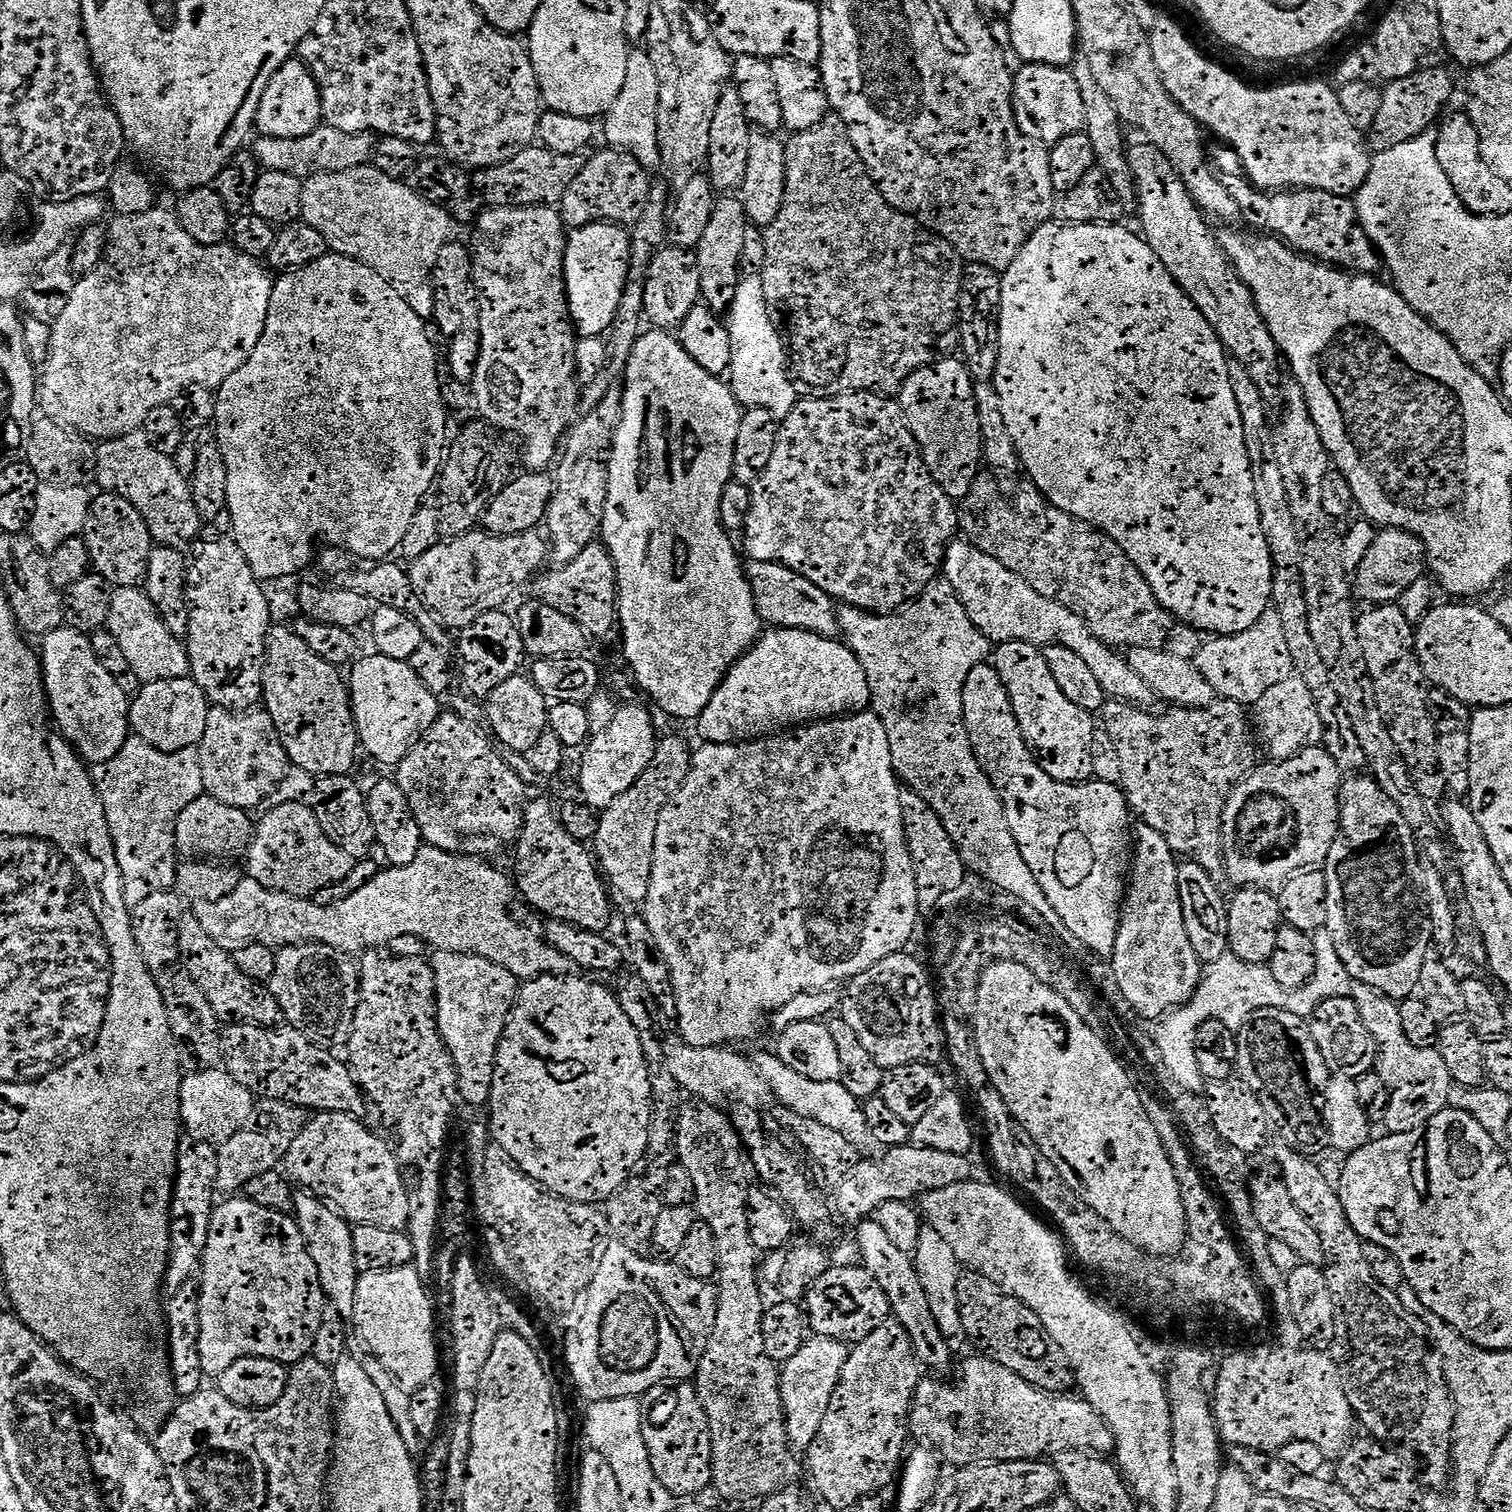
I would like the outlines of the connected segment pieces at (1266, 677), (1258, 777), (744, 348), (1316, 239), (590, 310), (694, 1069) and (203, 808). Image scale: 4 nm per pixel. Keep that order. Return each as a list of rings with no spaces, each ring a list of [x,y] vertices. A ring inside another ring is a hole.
[[[1269,606],[1264,613],[1242,634],[1216,636],[1203,641],[1194,658],[1198,674],[1210,682],[1217,697],[1233,700],[1245,706],[1251,706],[1270,686],[1277,685],[1294,676],[1290,662],[1290,650],[1286,647],[1286,638],[1282,631],[1282,622],[1278,619],[1276,608]]]
[[[1322,746],[1308,748],[1286,761],[1280,763],[1268,762],[1264,766],[1265,768],[1253,767],[1245,775],[1244,779],[1228,795],[1228,801],[1222,810],[1222,818],[1220,819],[1220,846],[1224,855],[1223,875],[1225,877],[1229,876],[1236,883],[1236,886],[1240,888],[1278,890],[1291,876],[1295,876],[1296,873],[1312,870],[1317,866],[1323,865],[1324,859],[1330,854],[1330,846],[1334,846],[1334,838],[1340,829],[1340,785],[1342,783],[1342,773],[1338,765],[1334,762],[1334,758],[1330,758],[1330,754]]]
[[[744,276],[741,279],[734,294],[732,307],[726,313],[726,319],[728,319],[726,327],[732,347],[730,365],[732,393],[745,409],[770,410],[775,420],[782,422],[794,410],[798,399],[797,385],[790,375],[790,353],[786,347],[785,337],[781,329],[780,332],[776,329],[777,321],[768,313],[764,287],[759,276]]]
[[[1240,174],[1225,175],[1223,182],[1238,202],[1239,219],[1252,227],[1249,229],[1275,236],[1301,256],[1310,256],[1322,264],[1331,264],[1333,268],[1353,274],[1376,274],[1381,271],[1382,257],[1360,225],[1355,203],[1349,197],[1326,194],[1313,188],[1265,190],[1254,187]]]
[[[587,224],[585,228],[577,228],[569,231],[564,246],[564,293],[568,296],[568,317],[572,320],[572,326],[581,337],[599,336],[607,333],[609,326],[614,322],[614,314],[618,314],[618,302],[622,302],[622,294],[628,285],[628,260],[632,257],[632,238],[627,227],[618,224]]]
[[[673,1038],[664,1044],[664,1061],[674,1082],[678,1082],[678,1086],[697,1101],[720,1106],[723,1100],[736,1099],[736,1102],[748,1106],[755,1105],[755,1100],[765,1095],[766,1089],[756,1074],[753,1061],[732,1051],[736,1050],[728,1046],[699,1048],[690,1046],[685,1040]]]
[[[201,794],[199,798],[190,802],[176,815],[174,839],[177,853],[190,860],[219,860],[221,862],[235,861],[237,859],[235,856],[243,857],[247,853],[254,835],[254,820],[251,820],[248,816],[251,815],[243,808],[226,806],[214,799],[213,796]]]

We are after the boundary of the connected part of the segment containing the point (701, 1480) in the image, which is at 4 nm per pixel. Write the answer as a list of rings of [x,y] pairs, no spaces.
[[[680,1382],[673,1388],[676,1388],[673,1392],[667,1392],[669,1389],[661,1386],[646,1393],[642,1438],[646,1442],[650,1466],[654,1466],[654,1474],[658,1474],[658,1482],[662,1482],[674,1498],[696,1498],[712,1482],[710,1426],[695,1383]]]

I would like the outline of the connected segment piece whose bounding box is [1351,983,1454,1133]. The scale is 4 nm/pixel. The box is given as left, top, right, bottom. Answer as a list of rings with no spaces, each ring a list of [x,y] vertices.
[[[1353,983],[1352,1000],[1358,1006],[1358,1014],[1362,1014],[1362,1023],[1376,1043],[1378,1071],[1382,1082],[1388,1087],[1388,1109],[1384,1111],[1383,1127],[1389,1133],[1409,1132],[1415,1128],[1423,1128],[1434,1114],[1449,1107],[1448,1095],[1454,1086],[1446,1063],[1435,1047],[1422,1049],[1414,1046],[1406,1038],[1402,1030],[1400,1005],[1388,996],[1383,996],[1365,984]]]

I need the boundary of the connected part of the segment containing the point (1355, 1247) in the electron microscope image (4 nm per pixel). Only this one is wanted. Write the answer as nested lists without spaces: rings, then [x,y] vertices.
[[[1280,1146],[1276,1152],[1278,1175],[1290,1199],[1322,1241],[1324,1277],[1330,1286],[1330,1298],[1334,1298],[1336,1336],[1330,1351],[1336,1359],[1335,1371],[1355,1419],[1359,1423],[1361,1420],[1368,1431],[1365,1433],[1395,1446],[1405,1460],[1414,1462],[1421,1485],[1429,1489],[1443,1484],[1445,1487],[1452,1475],[1456,1404],[1444,1377],[1444,1361],[1430,1343],[1422,1318],[1406,1311],[1393,1289],[1372,1278],[1364,1253],[1365,1241],[1350,1226],[1339,1191],[1328,1185],[1316,1162],[1287,1146]]]

